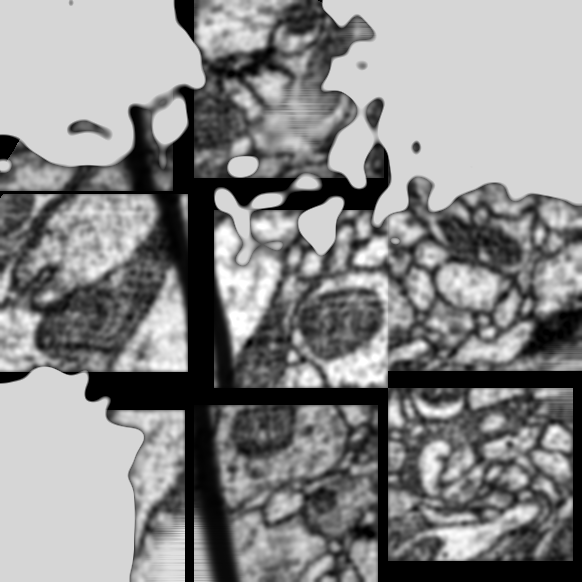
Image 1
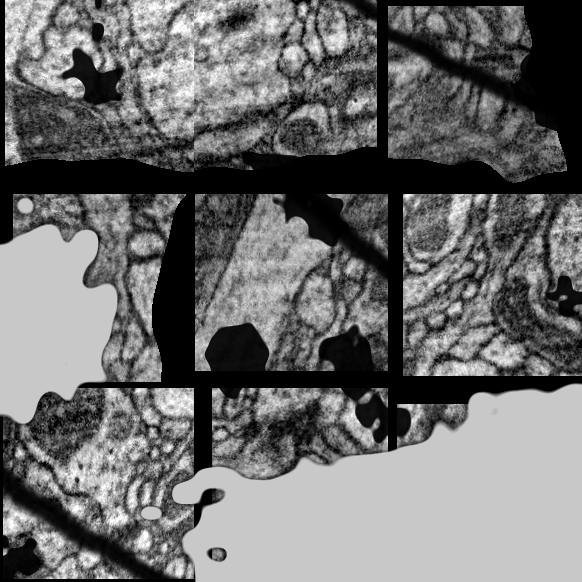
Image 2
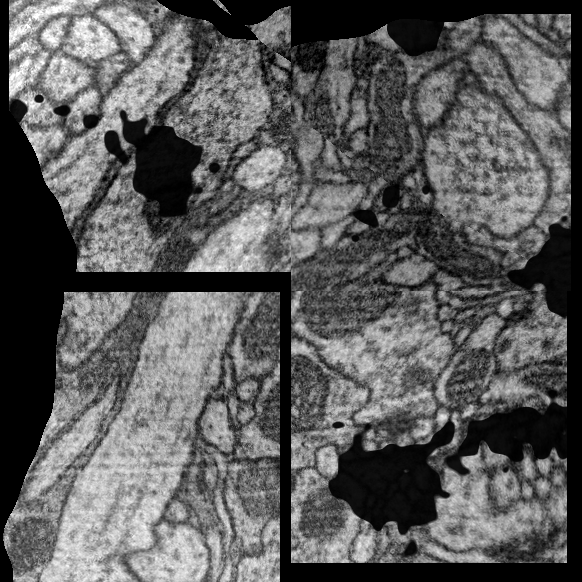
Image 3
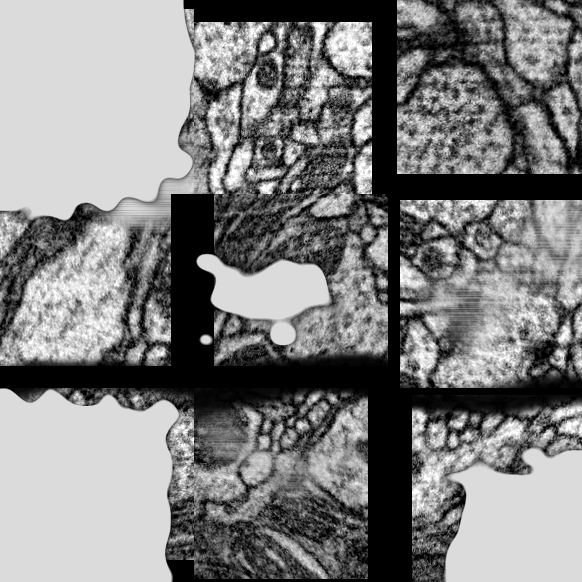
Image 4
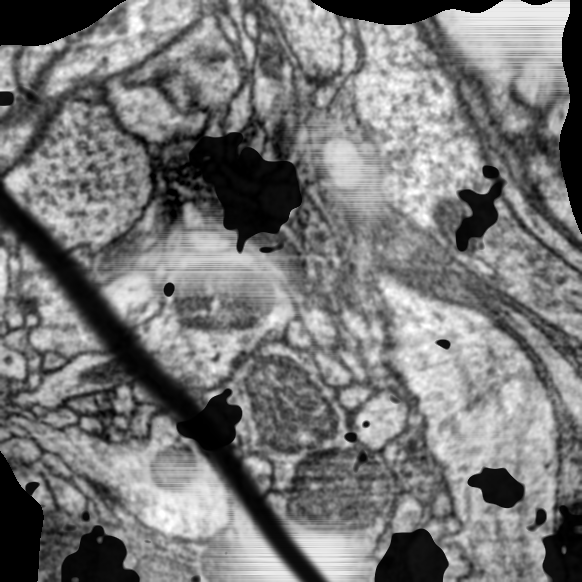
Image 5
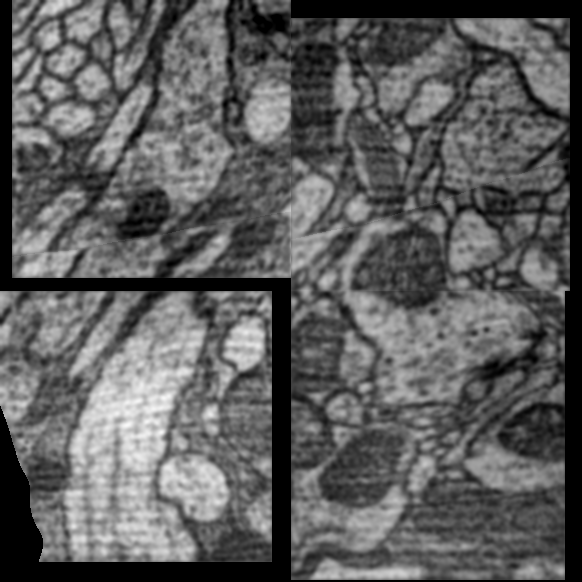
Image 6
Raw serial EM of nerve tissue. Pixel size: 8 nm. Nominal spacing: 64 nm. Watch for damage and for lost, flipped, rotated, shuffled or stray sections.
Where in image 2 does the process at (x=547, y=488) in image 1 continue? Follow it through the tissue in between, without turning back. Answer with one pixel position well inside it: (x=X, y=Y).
(x=462, y=31)

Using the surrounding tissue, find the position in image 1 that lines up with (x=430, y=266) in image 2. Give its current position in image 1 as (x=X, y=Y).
(x=316, y=130)

